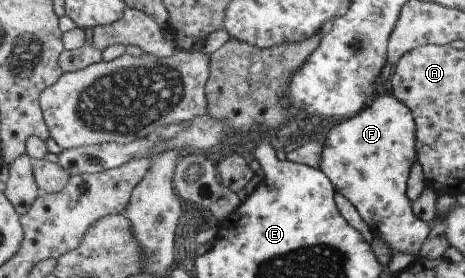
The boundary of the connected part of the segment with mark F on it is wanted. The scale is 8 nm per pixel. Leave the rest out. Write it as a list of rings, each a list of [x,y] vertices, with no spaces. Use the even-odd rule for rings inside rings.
[[[380,92],[362,111],[351,118],[340,120],[326,133],[317,168],[330,180],[335,193],[352,203],[358,215],[376,236],[381,237],[396,252],[411,253],[414,257],[429,232],[430,224],[424,223],[411,212],[406,197],[405,181],[410,164],[417,161],[415,125],[411,111],[392,94]]]

